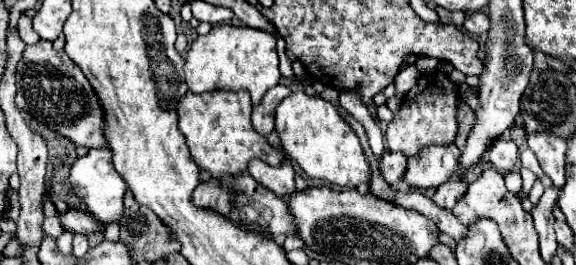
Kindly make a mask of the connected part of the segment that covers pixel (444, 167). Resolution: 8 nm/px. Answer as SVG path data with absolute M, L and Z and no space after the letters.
M432 145L418 155L408 157L408 171L404 181L412 187L438 187L446 183L460 169L460 149L456 145Z

